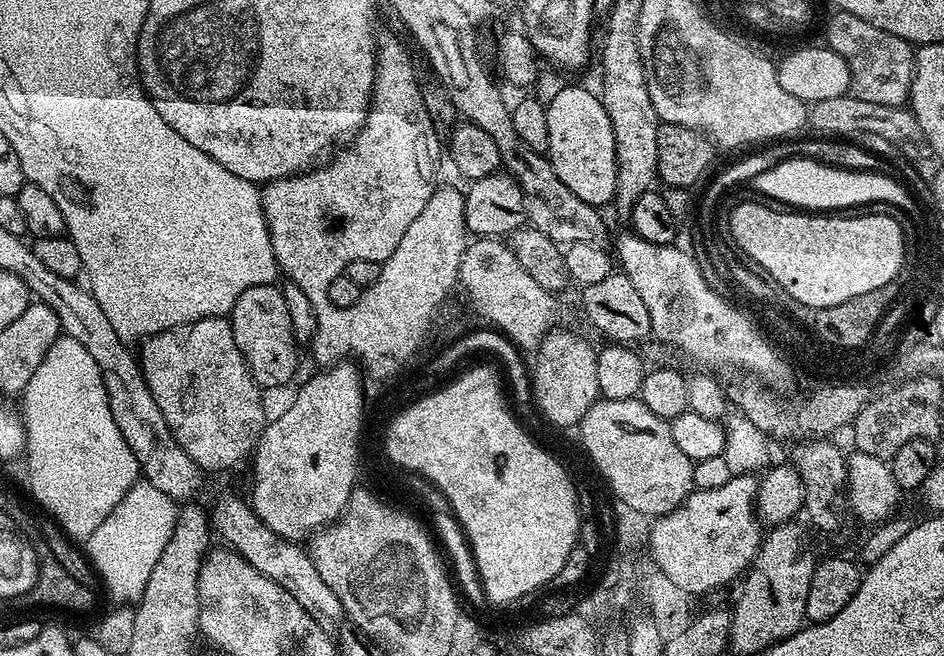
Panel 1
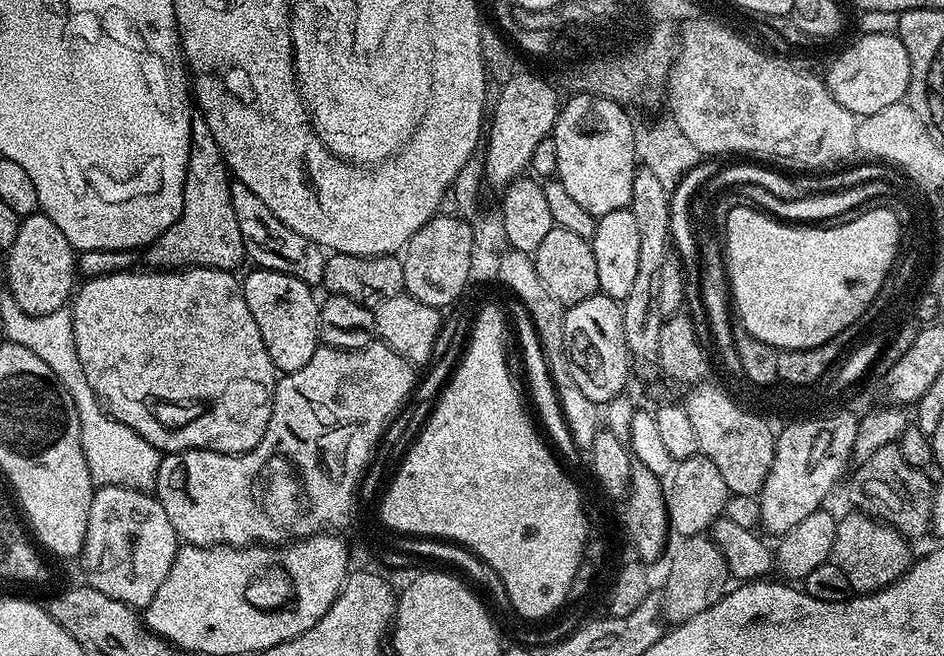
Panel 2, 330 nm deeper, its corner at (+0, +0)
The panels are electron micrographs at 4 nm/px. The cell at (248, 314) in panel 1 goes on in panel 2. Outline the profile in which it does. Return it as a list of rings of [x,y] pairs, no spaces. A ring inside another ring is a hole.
[[[257,267],[248,277],[243,277],[242,287],[246,306],[250,306],[250,314],[254,314],[254,322],[258,322],[258,334],[262,334],[262,342],[272,359],[277,373],[287,374],[294,370],[302,370],[310,358],[314,358],[320,344],[320,306],[318,296],[306,282],[294,278],[290,274],[275,272],[269,268]]]

